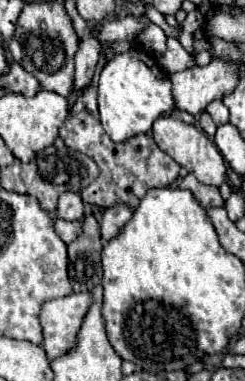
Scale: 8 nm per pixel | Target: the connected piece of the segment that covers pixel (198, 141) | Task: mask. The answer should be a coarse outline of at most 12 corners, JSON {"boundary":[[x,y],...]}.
{"boundary":[[172,115],[154,121],[152,137],[200,183],[226,175],[216,143]]}

